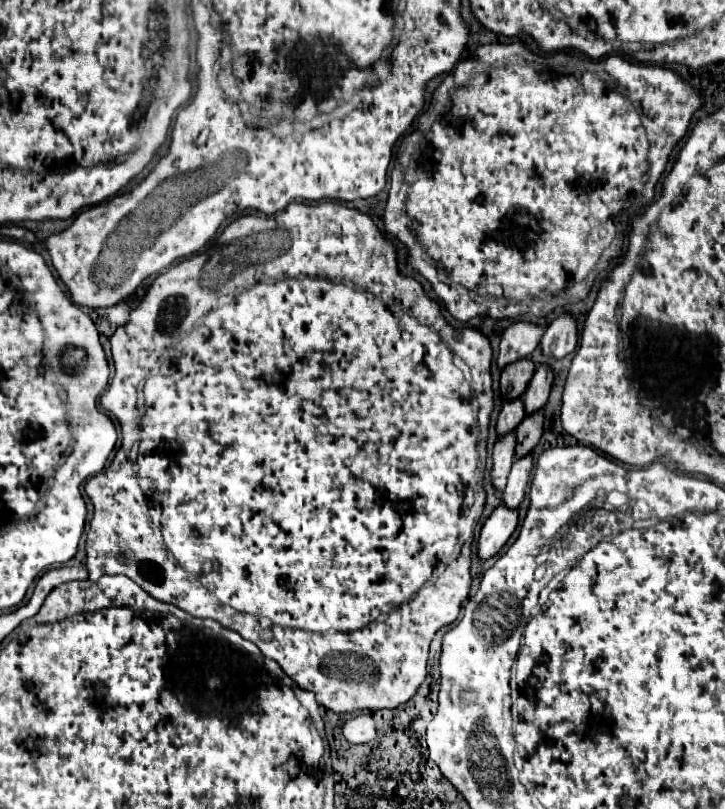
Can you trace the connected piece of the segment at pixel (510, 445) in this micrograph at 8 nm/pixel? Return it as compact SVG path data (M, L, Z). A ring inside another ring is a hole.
M515 432L505 434L493 446L493 466L491 466L491 482L497 490L505 488L507 474L515 460Z

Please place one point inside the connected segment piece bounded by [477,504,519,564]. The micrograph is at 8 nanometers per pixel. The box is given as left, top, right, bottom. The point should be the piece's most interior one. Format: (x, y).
(497, 530)

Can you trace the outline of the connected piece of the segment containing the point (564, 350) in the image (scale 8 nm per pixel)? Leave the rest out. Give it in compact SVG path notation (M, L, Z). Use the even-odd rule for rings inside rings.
M563 314L559 318L555 318L543 338L541 338L541 350L545 356L551 356L551 358L565 358L567 354L571 354L577 346L577 324L575 324L575 318L569 316L569 314Z

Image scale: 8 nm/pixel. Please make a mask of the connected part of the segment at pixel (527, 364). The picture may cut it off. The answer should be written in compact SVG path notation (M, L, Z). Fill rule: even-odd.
M519 360L511 364L507 370L501 372L501 398L503 400L517 400L527 390L527 384L535 372L531 360Z

